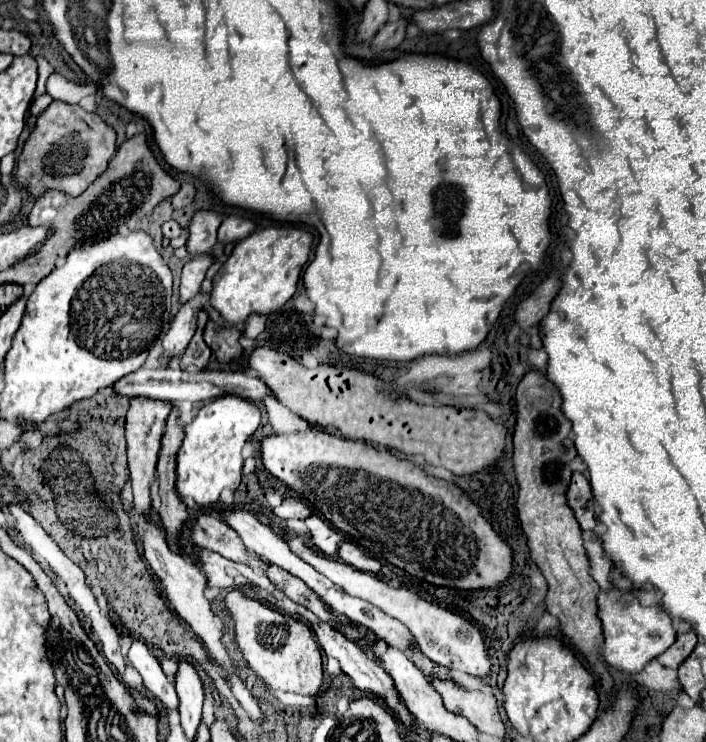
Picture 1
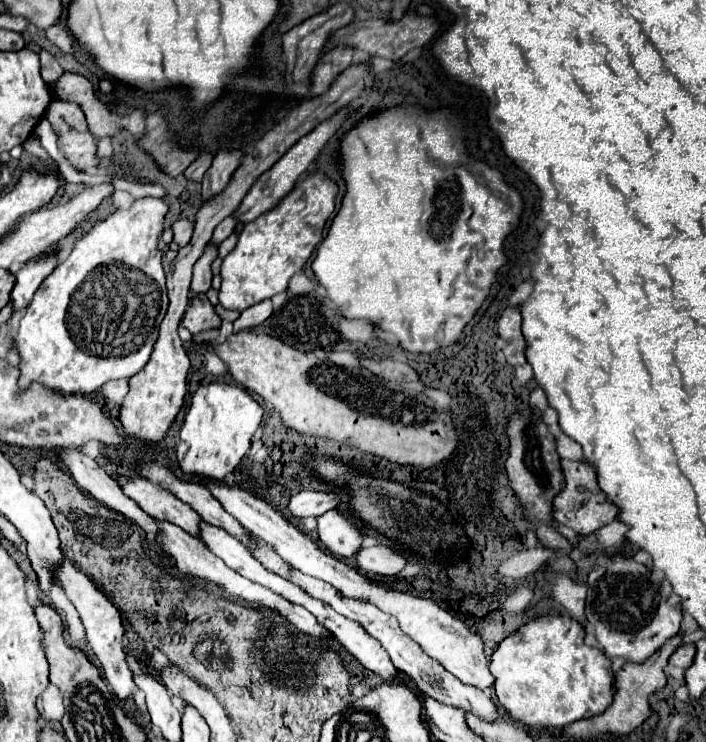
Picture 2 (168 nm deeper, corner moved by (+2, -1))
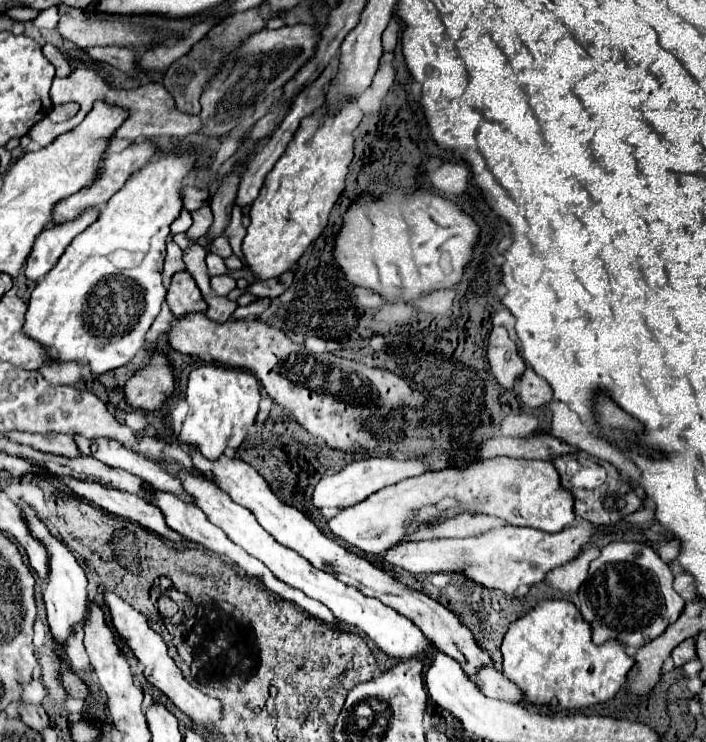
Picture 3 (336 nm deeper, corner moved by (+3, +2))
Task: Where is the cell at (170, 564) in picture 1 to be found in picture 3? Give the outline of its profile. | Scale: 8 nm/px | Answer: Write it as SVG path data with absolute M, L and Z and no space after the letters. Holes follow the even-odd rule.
M11 432L9 438L19 444L27 444L39 452L65 456L65 458L77 458L81 456L81 450L77 442L67 434L23 434L23 432Z

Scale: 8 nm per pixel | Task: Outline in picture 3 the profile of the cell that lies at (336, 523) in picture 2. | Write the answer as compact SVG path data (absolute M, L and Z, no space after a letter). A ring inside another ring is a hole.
M501 456L479 460L469 468L425 472L421 476L405 478L367 496L355 506L343 508L335 518L329 520L329 530L365 554L383 554L383 550L389 550L403 540L405 526L417 522L417 512L421 508L435 508L445 496L459 500L459 506L465 512L495 514L513 526L529 526L545 532L559 532L563 526L575 520L573 498L561 488L559 472L551 462Z

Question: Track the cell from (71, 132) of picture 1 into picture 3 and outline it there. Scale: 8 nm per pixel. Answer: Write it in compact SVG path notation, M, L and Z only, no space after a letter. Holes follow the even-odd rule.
M67 102L67 104L57 104L53 106L49 118L51 120L69 120L79 112L79 104L77 102Z

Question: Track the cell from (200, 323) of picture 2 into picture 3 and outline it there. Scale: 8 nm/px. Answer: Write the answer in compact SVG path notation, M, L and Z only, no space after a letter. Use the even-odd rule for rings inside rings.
M177 272L167 290L167 304L175 318L183 318L193 312L207 312L207 302L203 300L201 290L187 272Z

